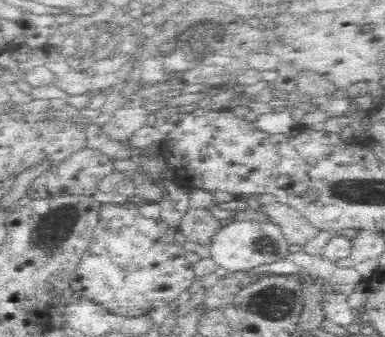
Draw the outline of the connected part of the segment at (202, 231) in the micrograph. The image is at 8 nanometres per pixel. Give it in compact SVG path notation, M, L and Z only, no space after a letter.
M205 208L188 209L180 221L185 237L203 245L206 250L222 225L223 222Z

